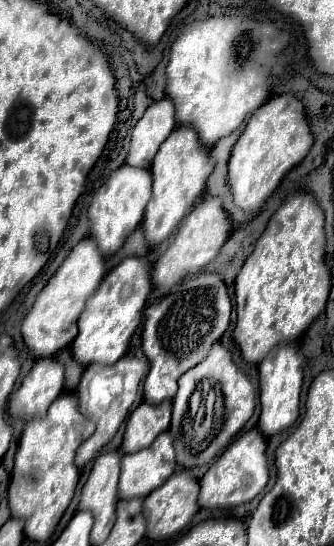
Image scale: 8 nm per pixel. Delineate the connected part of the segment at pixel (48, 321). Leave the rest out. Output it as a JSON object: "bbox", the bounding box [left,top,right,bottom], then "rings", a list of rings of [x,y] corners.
{"bbox":[21,237,105,359],"rings":[[[91,237],[79,241],[57,273],[49,279],[45,289],[37,295],[31,311],[21,323],[23,341],[29,347],[35,359],[39,357],[53,357],[59,349],[67,347],[77,337],[77,319],[87,303],[87,299],[97,291],[101,279],[105,275],[105,261],[99,253],[95,241]]]}

